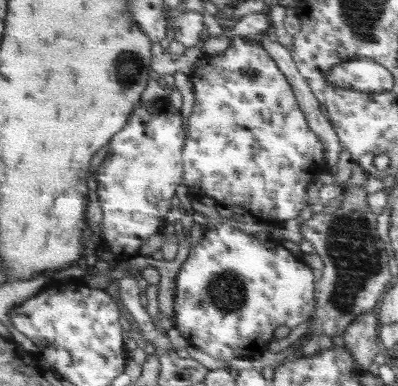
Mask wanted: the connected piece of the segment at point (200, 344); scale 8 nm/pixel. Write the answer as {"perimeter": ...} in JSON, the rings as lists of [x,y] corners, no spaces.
{"perimeter":[[[228,223],[218,224],[215,227],[209,225],[209,229],[203,234],[199,244],[191,248],[188,258],[183,263],[175,279],[176,296],[174,297],[174,313],[172,316],[174,325],[181,337],[185,337],[190,345],[198,347],[201,351],[211,355],[211,357],[227,362],[233,357],[251,358],[255,351],[263,351],[267,347],[267,343],[273,339],[273,331],[275,331],[276,327],[287,326],[288,328],[294,328],[311,317],[313,309],[316,309],[316,299],[313,299],[313,293],[316,293],[313,285],[316,285],[316,283],[313,279],[315,279],[315,275],[307,267],[307,264],[299,263],[291,252],[281,247],[281,243],[278,240],[257,234],[249,235],[249,233],[243,233],[242,230],[235,229]]]}

